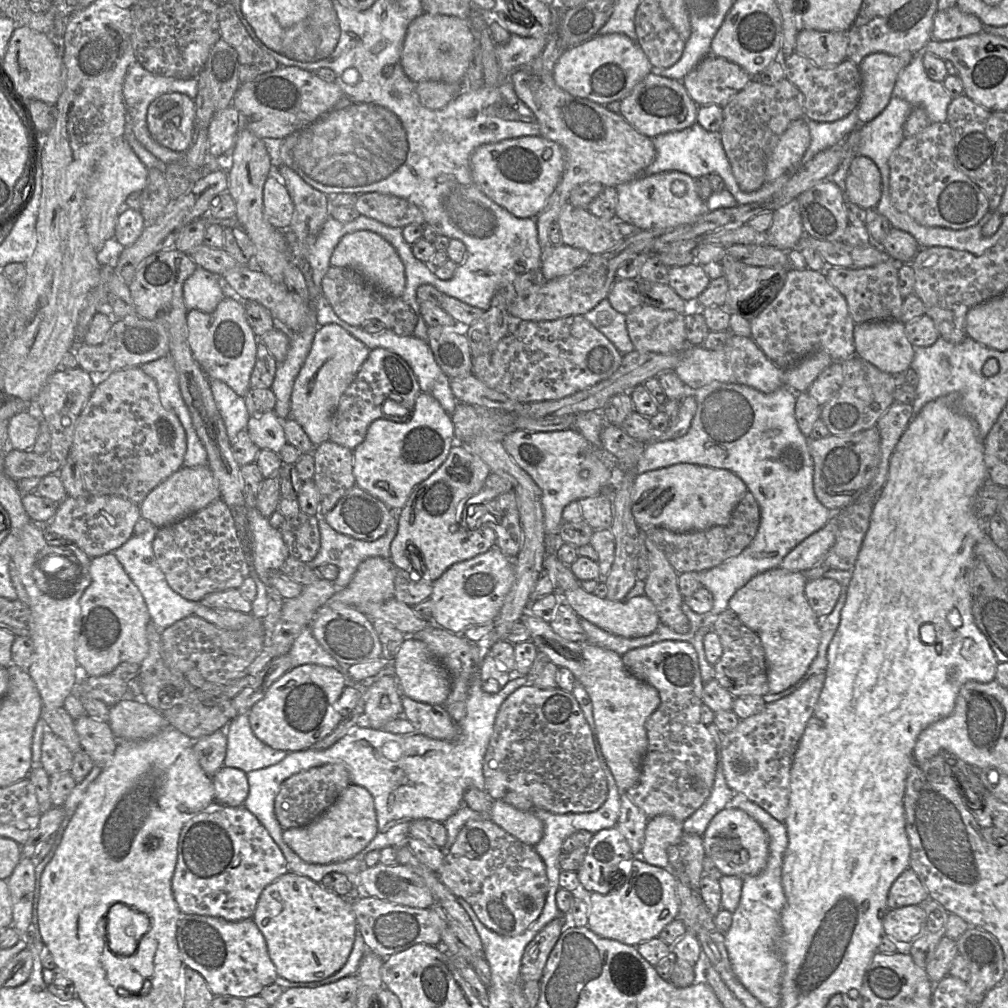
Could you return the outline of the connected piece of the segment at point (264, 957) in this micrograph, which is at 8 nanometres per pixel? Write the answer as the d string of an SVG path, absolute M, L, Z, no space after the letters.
M181 913L176 940L183 964L197 971L214 996L247 998L275 983L276 968L265 938L252 919L230 922L219 917Z

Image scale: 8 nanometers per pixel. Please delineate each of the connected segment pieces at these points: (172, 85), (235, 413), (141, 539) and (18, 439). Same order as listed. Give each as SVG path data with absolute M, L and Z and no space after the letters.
M135 61L128 69L123 82L123 97L126 107L126 122L131 123L135 138L157 159L165 165L178 162L183 159L184 153L172 151L157 143L147 128L146 115L150 103L158 96L165 93L179 92L193 99L196 97L198 84L196 78L186 80L164 77L153 74L144 69L138 61Z
M209 379L211 392L224 421L231 445L237 434L246 429L250 418L244 397L236 394L227 384L217 379Z
M152 526L145 533L132 535L127 542L113 551L125 572L141 592L147 605L151 621L161 634L175 622L194 614L196 603L183 598L168 585L154 555L153 541L159 528Z
M22 411L10 418L8 422L8 442L12 449L31 450L36 442L40 421L33 411Z

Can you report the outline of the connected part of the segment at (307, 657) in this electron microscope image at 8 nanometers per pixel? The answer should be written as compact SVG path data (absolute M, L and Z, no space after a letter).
M306 627L302 630L300 635L293 643L293 646L288 654L290 656L291 669L305 664L316 664L326 667L332 667L347 676L347 686L354 686L354 683L359 683L351 680L348 677L347 666L341 666L338 661L336 661L328 652L323 649L323 647L314 638L311 627Z

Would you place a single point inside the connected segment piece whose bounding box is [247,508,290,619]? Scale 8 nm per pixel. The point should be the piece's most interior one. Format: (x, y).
(269, 551)

